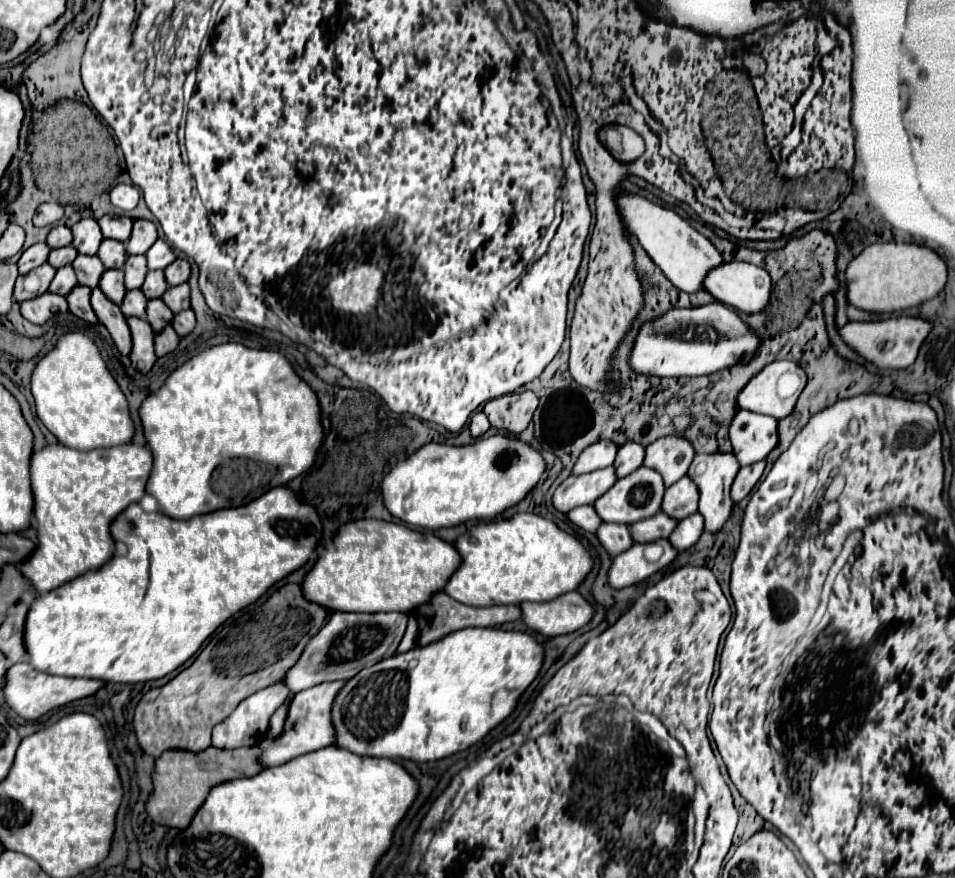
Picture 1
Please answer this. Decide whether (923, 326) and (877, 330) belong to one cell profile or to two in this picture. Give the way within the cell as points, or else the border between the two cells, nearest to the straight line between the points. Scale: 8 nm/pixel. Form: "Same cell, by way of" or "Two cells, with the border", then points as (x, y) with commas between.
Same cell, by way of (900, 330)

